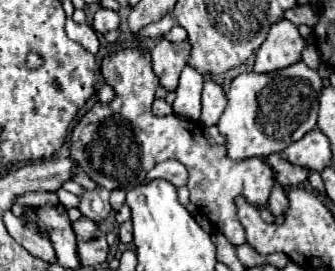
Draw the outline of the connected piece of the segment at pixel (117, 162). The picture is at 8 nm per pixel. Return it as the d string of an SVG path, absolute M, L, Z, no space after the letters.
M133 46L133 48L123 48L117 50L115 54L109 54L101 62L101 76L103 80L115 90L115 98L107 104L95 102L91 110L87 110L81 118L77 118L73 130L71 130L71 160L77 164L77 170L87 174L97 186L115 190L123 186L137 186L143 184L145 174L155 166L155 162L163 160L179 160L187 170L189 170L189 180L187 188L191 192L191 202L209 218L209 222L219 230L221 234L227 236L227 240L233 246L239 246L245 242L245 232L237 217L237 207L235 198L243 196L252 205L265 205L274 184L274 173L265 160L261 158L247 158L241 162L235 162L227 158L225 146L213 146L205 140L203 128L195 126L191 120L181 120L175 114L171 116L153 116L151 104L155 100L155 90L159 86L159 80L155 72L151 70L151 56L149 50L143 46Z

